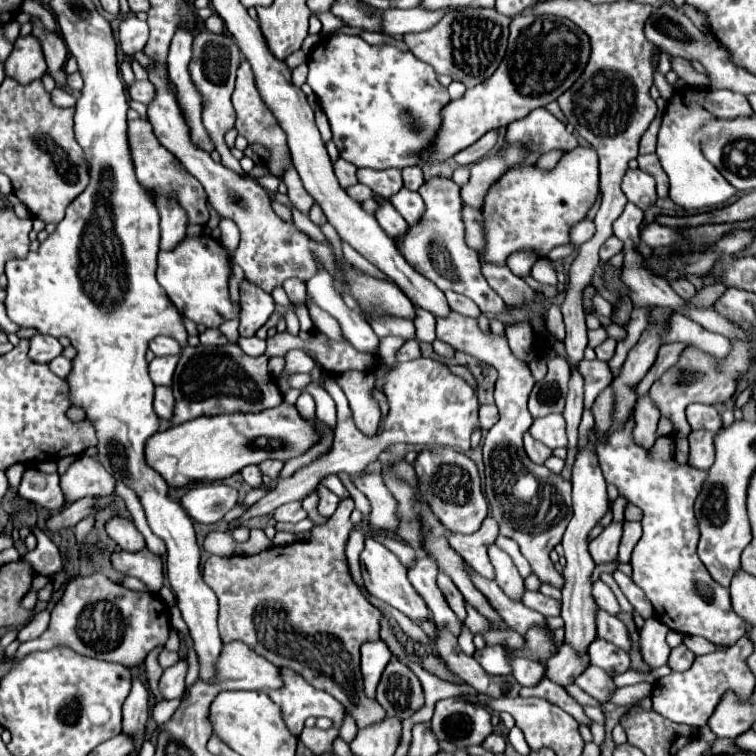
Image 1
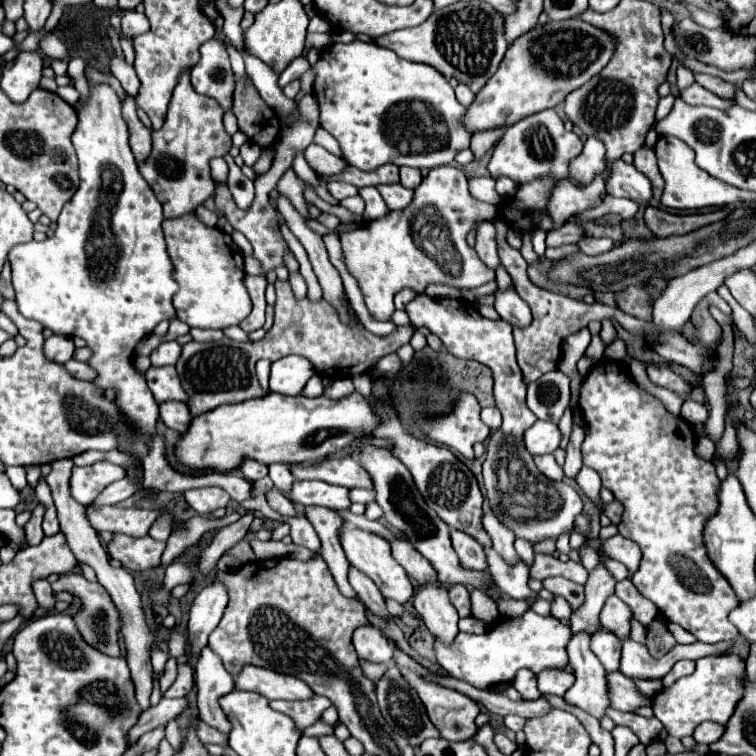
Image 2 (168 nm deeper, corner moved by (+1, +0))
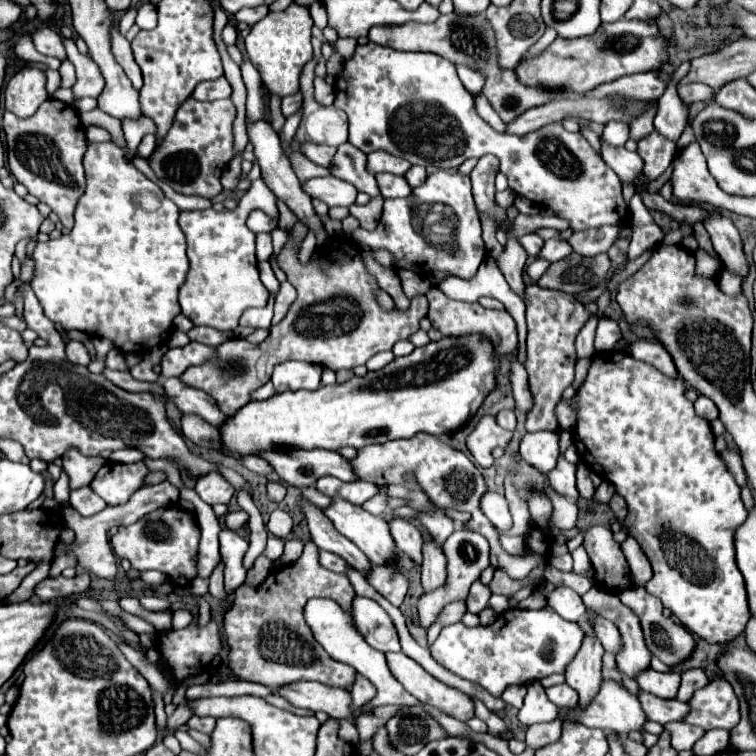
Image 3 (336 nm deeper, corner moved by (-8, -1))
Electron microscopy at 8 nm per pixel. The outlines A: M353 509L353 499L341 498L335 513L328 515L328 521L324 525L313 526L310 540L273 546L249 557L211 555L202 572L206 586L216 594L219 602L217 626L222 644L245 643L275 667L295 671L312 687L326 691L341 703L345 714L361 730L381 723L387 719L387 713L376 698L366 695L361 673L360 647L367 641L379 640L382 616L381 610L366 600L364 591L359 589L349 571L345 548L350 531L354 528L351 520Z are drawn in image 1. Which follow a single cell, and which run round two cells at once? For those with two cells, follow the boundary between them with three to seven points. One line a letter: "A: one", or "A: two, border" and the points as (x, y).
A: one

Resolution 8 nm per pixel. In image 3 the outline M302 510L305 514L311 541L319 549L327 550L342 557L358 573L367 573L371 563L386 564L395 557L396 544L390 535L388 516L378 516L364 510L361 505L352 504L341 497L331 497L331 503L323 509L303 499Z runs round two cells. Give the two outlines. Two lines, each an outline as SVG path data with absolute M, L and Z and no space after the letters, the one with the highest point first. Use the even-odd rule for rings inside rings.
M338 496L331 497L331 503L322 509L322 513L332 521L339 534L348 538L366 554L371 563L383 565L395 557L396 544L390 535L388 516L371 514L361 505L352 504Z
M303 499L302 510L305 514L311 541L319 549L327 550L342 557L358 573L367 573L371 568L371 562L355 544L336 531L332 521L322 513L322 509L313 505L308 499Z

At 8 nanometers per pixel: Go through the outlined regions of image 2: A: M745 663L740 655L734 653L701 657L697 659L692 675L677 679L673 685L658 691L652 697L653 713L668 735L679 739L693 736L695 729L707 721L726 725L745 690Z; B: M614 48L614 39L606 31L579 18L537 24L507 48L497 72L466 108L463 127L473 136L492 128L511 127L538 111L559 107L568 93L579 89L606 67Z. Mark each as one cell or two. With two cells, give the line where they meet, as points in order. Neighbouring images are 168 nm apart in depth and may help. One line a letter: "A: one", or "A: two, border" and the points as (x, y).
A: one
B: one

